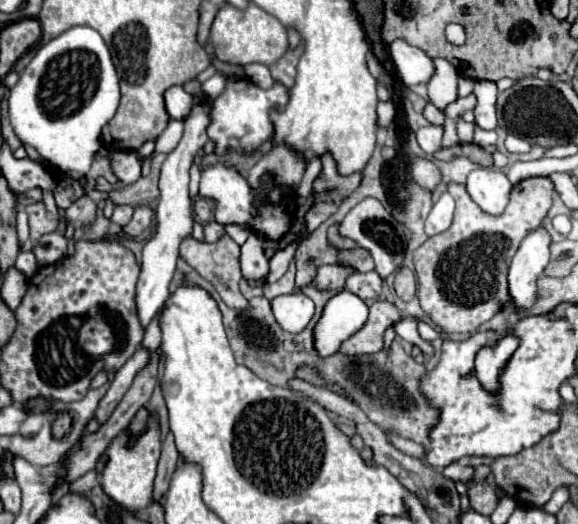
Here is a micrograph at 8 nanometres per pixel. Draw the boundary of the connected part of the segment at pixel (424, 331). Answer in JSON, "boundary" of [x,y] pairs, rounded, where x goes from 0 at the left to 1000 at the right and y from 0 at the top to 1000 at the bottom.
{"boundary":[[[725,615],[725,641],[732,645],[732,649],[742,649],[742,653],[749,653],[749,649],[777,649],[777,637],[770,637],[770,634],[763,634],[763,630],[753,630],[749,622],[742,622],[742,618],[735,618],[735,615]]]}

